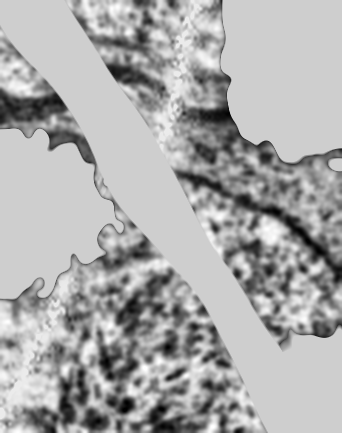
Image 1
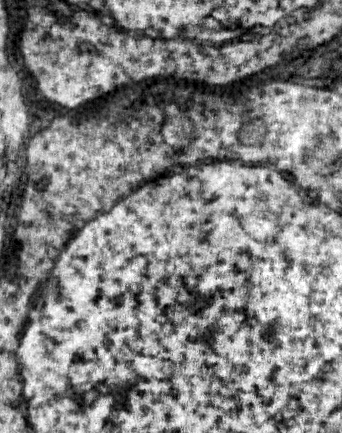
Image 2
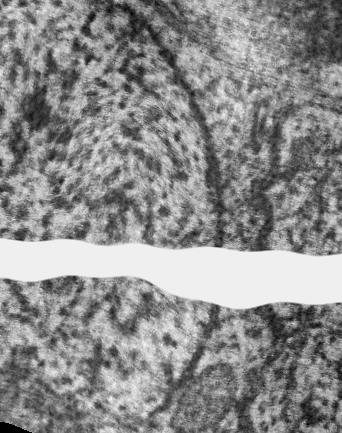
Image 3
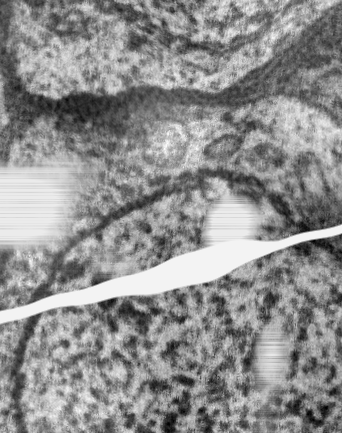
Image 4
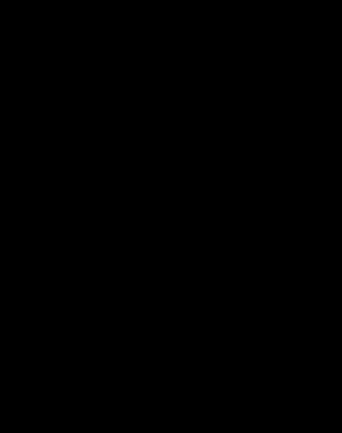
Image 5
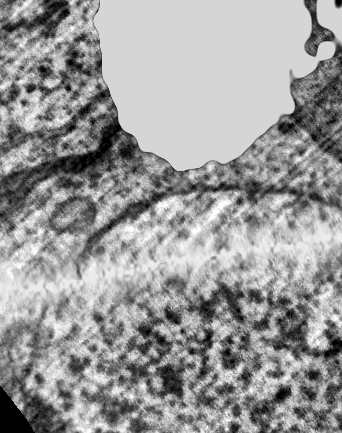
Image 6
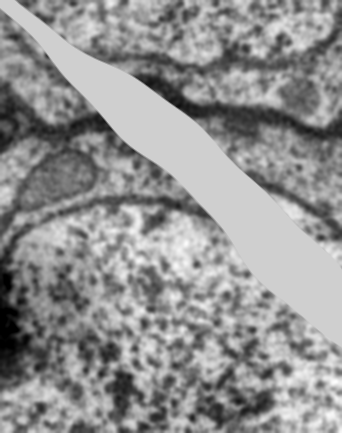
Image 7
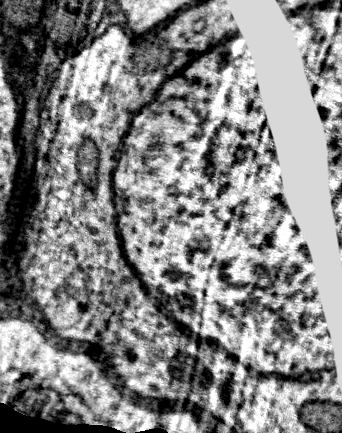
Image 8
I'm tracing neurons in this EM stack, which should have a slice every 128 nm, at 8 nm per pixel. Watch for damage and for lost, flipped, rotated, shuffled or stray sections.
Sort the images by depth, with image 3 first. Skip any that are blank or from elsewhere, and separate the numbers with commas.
3, 7, 1, 6, 2, 4, 8

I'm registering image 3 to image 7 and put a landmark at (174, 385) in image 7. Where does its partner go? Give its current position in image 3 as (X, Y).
(37, 192)

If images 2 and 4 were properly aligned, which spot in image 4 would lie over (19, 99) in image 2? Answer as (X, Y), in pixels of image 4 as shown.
(4, 92)

